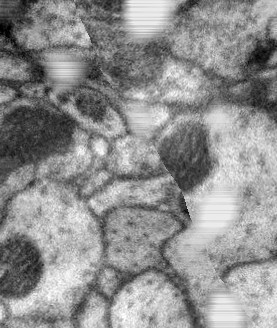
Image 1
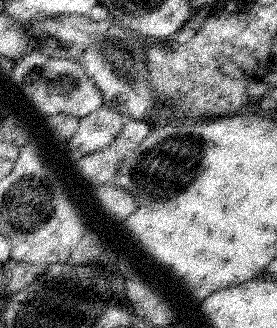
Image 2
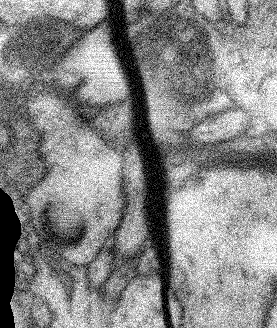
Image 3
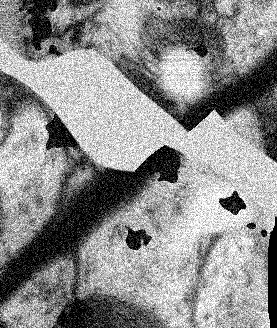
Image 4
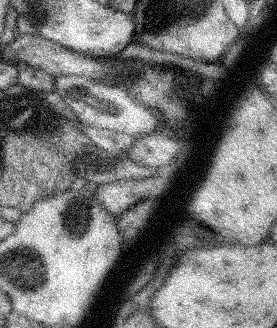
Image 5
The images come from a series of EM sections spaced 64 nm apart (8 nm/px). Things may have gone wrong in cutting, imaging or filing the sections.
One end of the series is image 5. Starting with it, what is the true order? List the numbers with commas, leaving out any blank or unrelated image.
5, 2, 1, 4, 3

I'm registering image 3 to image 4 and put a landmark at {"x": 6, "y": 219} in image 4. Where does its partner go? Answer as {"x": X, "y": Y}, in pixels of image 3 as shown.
{"x": 81, "y": 223}

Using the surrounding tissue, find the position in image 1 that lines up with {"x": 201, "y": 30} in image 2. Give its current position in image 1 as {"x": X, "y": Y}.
{"x": 205, "y": 10}

